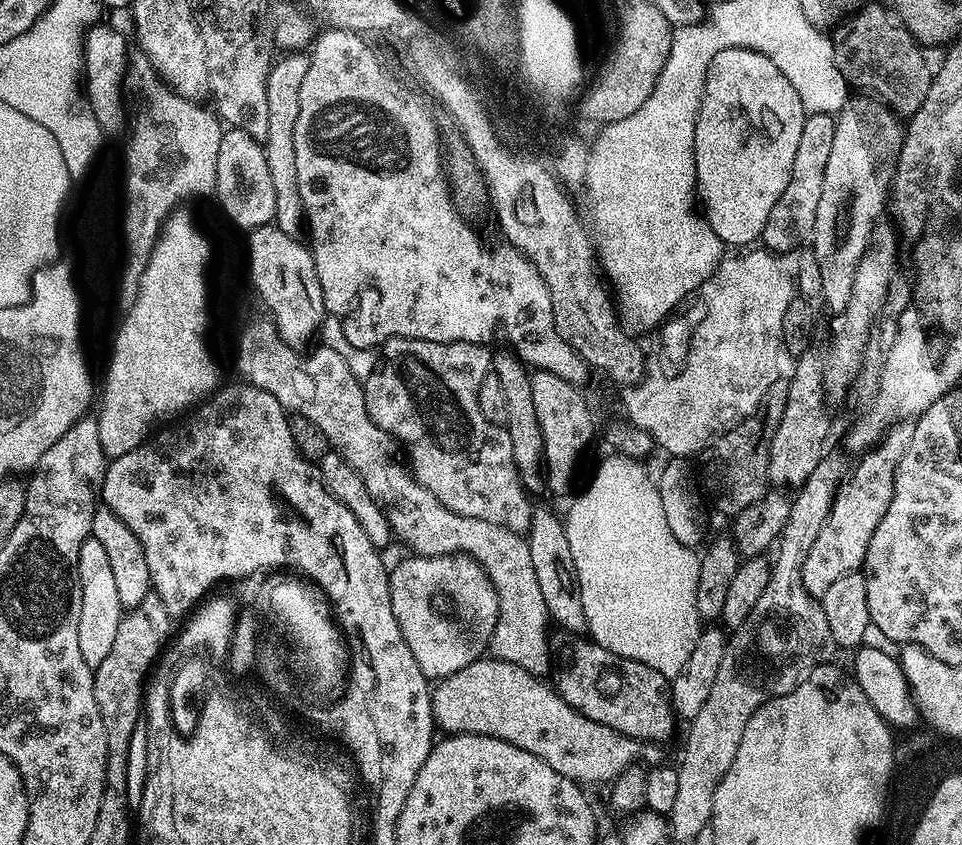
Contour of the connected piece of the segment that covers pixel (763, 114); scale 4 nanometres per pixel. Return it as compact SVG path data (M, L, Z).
M727 48L714 54L705 76L700 113L694 130L696 194L704 219L724 246L752 246L755 240L761 239L770 210L775 208L778 198L782 198L792 180L794 154L798 152L805 117L798 90L790 86L786 74L782 74L782 70L778 70L766 54L749 48Z

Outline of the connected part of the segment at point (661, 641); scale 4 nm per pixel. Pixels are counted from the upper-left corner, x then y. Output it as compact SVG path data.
M613 455L597 466L592 481L569 506L568 516L563 521L573 554L587 631L600 632L598 643L603 648L646 662L646 666L654 666L654 670L671 678L678 675L682 666L686 666L686 658L690 658L690 650L694 650L694 642L698 642L698 634L702 631L698 614L700 557L670 534L657 481L648 477L644 464L634 457Z

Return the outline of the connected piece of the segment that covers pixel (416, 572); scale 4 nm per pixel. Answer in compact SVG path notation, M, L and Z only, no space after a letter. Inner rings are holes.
M464 553L409 557L389 571L391 609L394 610L402 636L424 676L429 680L443 679L468 665L476 656L474 652L462 652L462 638L457 626L440 616L434 606L436 594L441 591L452 597L466 618L492 620L497 614L496 588L484 568L472 556Z

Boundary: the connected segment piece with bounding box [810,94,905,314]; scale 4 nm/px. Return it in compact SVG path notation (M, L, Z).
M871 94L849 95L848 101L840 107L835 122L834 144L826 163L822 198L818 198L818 210L810 233L810 249L816 255L818 267L821 270L822 300L833 308L833 313L838 314L846 306L852 293L856 267L860 265L860 259L868 255L870 251L868 243L872 240L876 219L883 212L885 215L886 205L890 200L892 174L896 171L898 154L902 150L905 125L901 117L893 112L883 100Z

